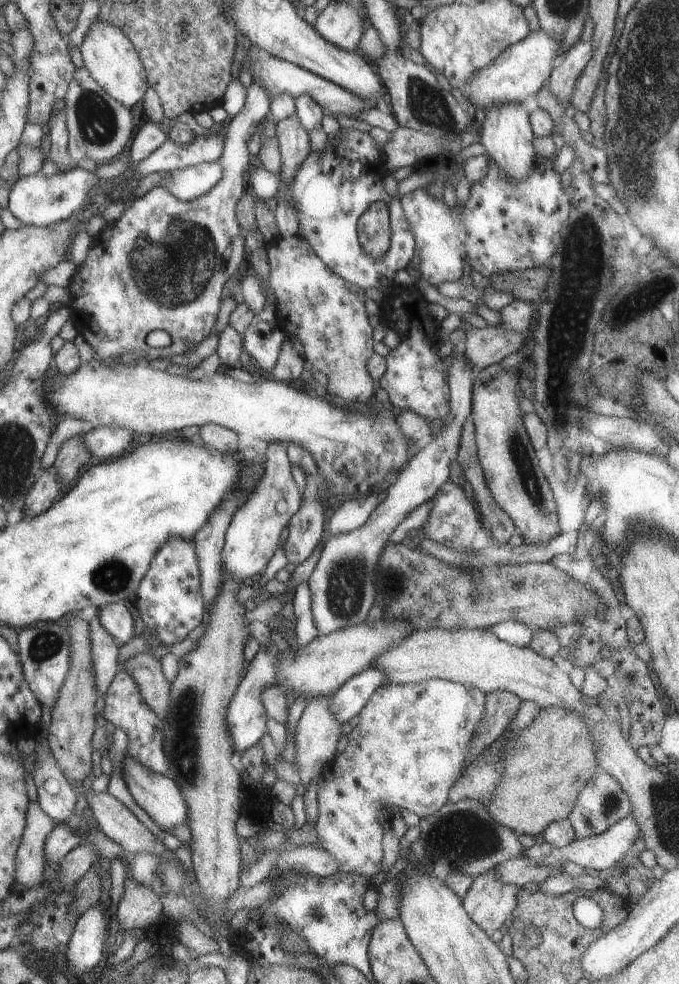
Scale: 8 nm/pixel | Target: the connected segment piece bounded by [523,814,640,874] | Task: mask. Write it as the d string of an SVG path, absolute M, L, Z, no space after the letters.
M629 814L598 835L584 839L575 839L568 845L559 848L551 846L545 841L541 844L535 843L533 846L525 849L523 855L538 862L540 866L557 863L564 864L569 861L583 866L584 869L592 868L606 874L612 871L613 864L619 862L620 858L629 851L629 848L633 848L632 843L638 836L640 836L639 827L635 819Z

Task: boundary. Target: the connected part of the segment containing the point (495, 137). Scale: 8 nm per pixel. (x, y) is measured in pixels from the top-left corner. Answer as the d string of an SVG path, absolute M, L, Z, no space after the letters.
M519 101L495 105L484 112L478 142L483 145L487 157L494 160L497 166L500 166L510 181L520 181L531 173L529 166L533 164L533 154L535 154L531 140L534 139L535 135L531 134L529 121L527 120L527 112L523 110L523 104Z

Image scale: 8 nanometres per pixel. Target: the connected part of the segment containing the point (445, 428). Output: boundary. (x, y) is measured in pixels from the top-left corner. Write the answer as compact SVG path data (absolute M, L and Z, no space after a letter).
M457 353L448 366L449 369L449 398L448 398L448 416L445 417L444 425L440 428L429 444L416 452L407 460L407 464L403 470L399 470L388 482L385 488L386 497L381 503L376 504L376 507L371 511L367 520L361 526L342 532L336 535L331 535L325 542L319 558L308 578L308 587L310 590L310 608L312 612L312 620L314 627L319 634L326 635L337 629L342 629L354 624L359 624L366 620L369 607L374 603L374 588L375 580L374 568L383 550L383 547L389 542L387 537L405 516L407 516L415 506L430 500L438 488L448 479L454 476L449 470L451 461L455 460L458 444L460 443L461 425L465 418L470 413L472 401L472 381L471 381L471 365L466 363L466 358Z

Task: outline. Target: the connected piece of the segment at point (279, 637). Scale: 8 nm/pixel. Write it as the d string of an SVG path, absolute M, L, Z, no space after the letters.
M281 631L270 632L271 641L266 647L259 646L257 653L249 662L245 676L241 678L239 688L233 693L231 704L228 706L226 721L232 734L234 752L241 754L255 745L266 733L264 705L260 696L265 687L275 686L275 666L278 665L278 653L288 648L287 640Z

